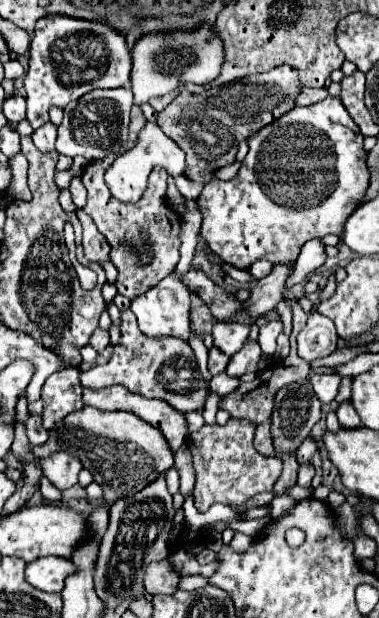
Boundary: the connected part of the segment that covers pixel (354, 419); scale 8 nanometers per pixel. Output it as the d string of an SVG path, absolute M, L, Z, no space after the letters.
M350 401L348 403L342 403L338 407L336 415L338 415L338 423L340 423L342 429L358 429L358 427L362 427L362 423L360 423L354 407L350 407Z

